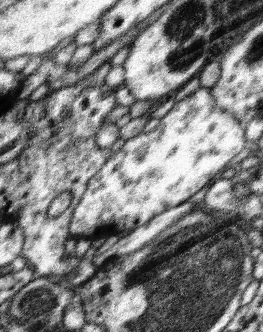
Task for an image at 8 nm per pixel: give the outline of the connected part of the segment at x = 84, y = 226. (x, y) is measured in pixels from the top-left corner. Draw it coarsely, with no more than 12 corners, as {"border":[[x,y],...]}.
{"border":[[200,87],[90,180],[70,235],[141,227],[203,189],[245,127]]}

